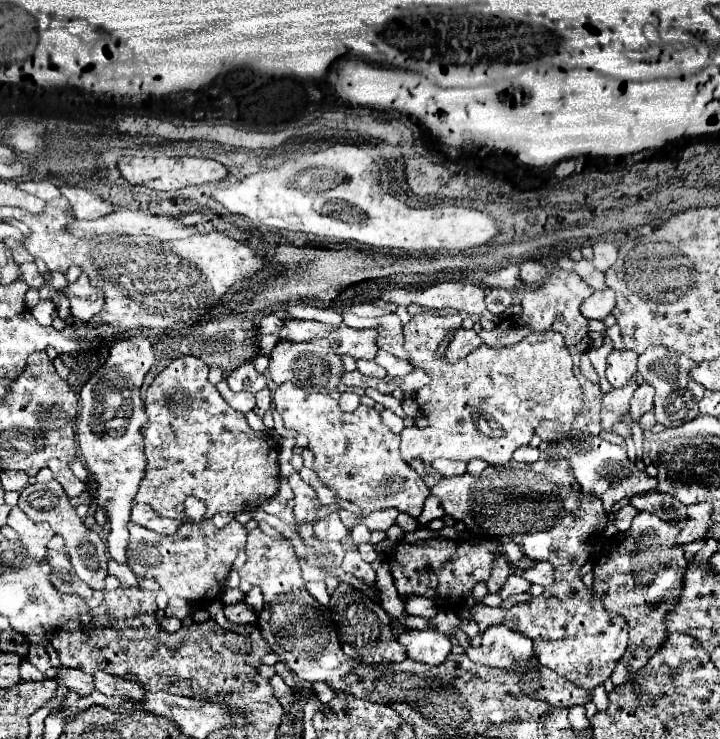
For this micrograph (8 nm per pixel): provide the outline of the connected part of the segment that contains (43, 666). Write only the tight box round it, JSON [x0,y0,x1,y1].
[26,649,52,671]

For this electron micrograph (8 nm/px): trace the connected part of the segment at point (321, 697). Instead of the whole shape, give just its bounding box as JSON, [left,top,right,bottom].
[314,683,338,703]

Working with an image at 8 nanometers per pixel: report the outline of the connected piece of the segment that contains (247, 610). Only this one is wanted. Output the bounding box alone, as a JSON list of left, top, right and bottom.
[224,601,258,625]

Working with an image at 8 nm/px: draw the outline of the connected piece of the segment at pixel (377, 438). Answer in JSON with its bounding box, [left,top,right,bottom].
[274,383,428,519]

